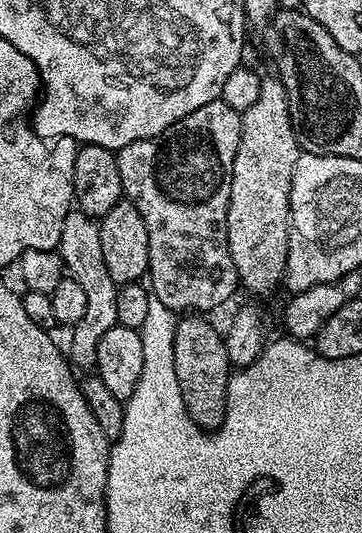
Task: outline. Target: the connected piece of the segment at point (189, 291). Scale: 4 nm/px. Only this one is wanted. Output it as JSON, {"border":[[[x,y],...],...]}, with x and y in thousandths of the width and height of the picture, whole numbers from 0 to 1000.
{"border":[[[633,189],[564,195],[564,203],[541,203],[541,210],[508,218],[431,257],[376,263],[323,283],[345,377],[365,381],[376,398],[398,405],[398,428],[409,428],[412,542],[483,585],[580,585],[569,582],[619,572],[663,537],[652,495],[641,495],[641,473],[630,473],[624,407],[641,300],[652,300],[652,278],[669,253],[669,216],[624,191]]]}

